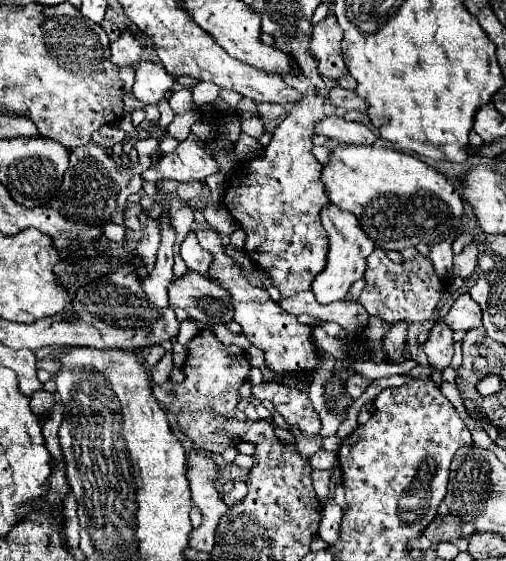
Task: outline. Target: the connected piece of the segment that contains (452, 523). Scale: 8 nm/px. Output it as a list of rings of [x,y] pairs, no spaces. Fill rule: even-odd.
[[[454,515],[436,517],[434,523],[428,525],[428,531],[424,531],[424,537],[434,545],[442,541],[454,543],[456,539],[460,539],[460,535],[462,535],[462,521],[460,517],[454,517]]]

